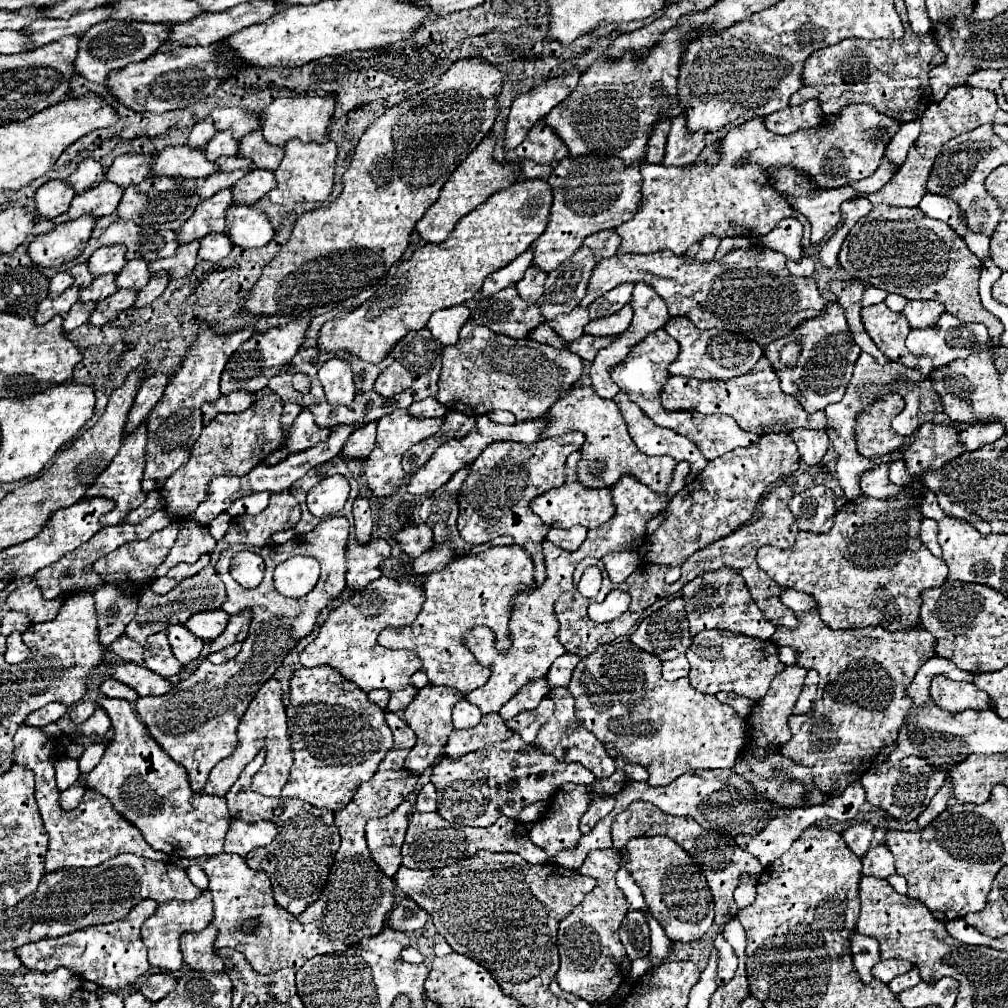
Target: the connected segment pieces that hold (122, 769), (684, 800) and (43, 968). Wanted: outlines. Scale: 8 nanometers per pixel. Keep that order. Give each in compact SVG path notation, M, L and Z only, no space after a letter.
M100 697L98 705L108 713L114 737L98 767L88 773L88 787L106 795L114 809L142 831L154 851L180 857L216 855L224 851L224 837L232 821L224 797L194 793L186 771L148 737L146 727L138 721L128 701Z
M700 769L698 772L690 772L678 777L676 781L672 781L666 787L650 787L648 783L628 781L624 785L624 789L616 795L616 807L602 821L596 823L592 833L588 833L580 839L580 843L574 851L560 851L556 857L556 863L562 867L568 867L568 869L578 869L584 863L588 851L612 847L612 839L610 839L612 821L618 813L622 813L636 799L654 803L666 815L688 815L694 821L698 821L704 829L712 829L712 831L732 837L742 849L746 849L748 853L758 857L758 861L766 867L772 861L776 861L796 841L796 837L800 837L800 833L806 827L810 827L814 821L820 821L826 817L838 819L838 821L856 819L860 805L864 803L864 787L856 781L840 797L832 797L824 805L806 807L804 811L802 809L784 811L784 809L778 809L772 801L762 799L750 783L746 783L740 775L732 773L730 769Z
M144 899L120 921L80 929L76 933L56 937L56 939L36 941L32 945L24 945L24 947L16 949L14 953L16 953L16 957L20 957L22 965L28 967L30 971L48 973L58 967L66 967L72 973L76 973L78 977L82 977L84 981L92 981L104 989L118 991L122 987L134 985L150 969L148 957L146 957L148 951L140 937L140 927L142 927L142 921L148 919L150 913L156 911L156 907L158 907L156 901Z

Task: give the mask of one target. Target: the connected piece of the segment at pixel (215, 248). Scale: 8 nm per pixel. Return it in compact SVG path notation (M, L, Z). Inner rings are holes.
M210 233L204 239L200 239L200 251L198 257L206 261L220 261L232 251L232 241L226 233Z

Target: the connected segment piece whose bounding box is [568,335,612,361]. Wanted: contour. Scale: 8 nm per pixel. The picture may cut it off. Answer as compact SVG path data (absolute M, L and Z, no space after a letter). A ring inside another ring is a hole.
M582 335L580 339L572 341L572 343L568 345L568 349L570 349L572 353L580 355L584 361L594 361L596 353L598 353L604 345L608 345L610 341L612 341L610 337L590 337L590 335Z

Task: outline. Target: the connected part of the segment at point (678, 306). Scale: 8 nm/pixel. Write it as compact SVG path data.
M762 245L734 249L728 257L706 263L676 257L668 249L650 255L616 253L596 265L580 307L588 307L594 299L622 283L646 283L664 299L670 315L688 317L698 329L718 327L742 333L760 347L792 333L800 323L818 317L828 305L814 277L794 277L786 267L786 257Z

